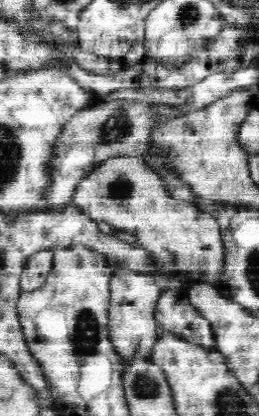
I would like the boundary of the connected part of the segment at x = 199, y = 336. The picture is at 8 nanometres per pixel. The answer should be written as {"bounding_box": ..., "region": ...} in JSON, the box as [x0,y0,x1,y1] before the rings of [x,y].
{"bounding_box":[155,289,217,348],"region":[[[187,289],[162,291],[155,315],[161,332],[192,338],[192,342],[210,348],[214,348],[214,344],[217,343],[212,324],[192,306]]]}

